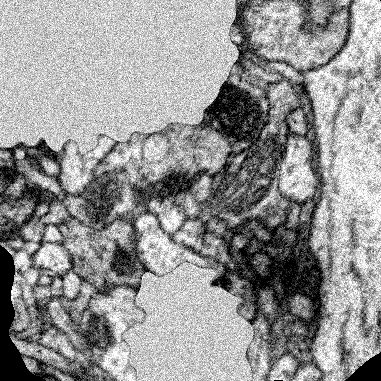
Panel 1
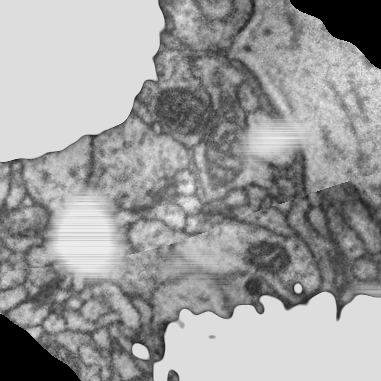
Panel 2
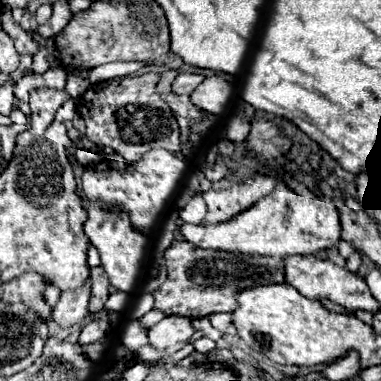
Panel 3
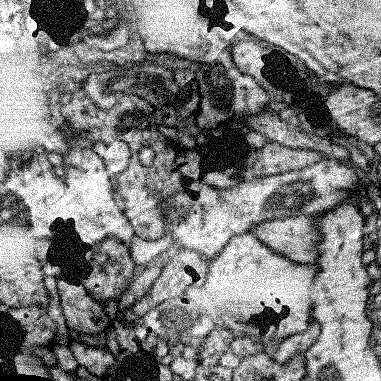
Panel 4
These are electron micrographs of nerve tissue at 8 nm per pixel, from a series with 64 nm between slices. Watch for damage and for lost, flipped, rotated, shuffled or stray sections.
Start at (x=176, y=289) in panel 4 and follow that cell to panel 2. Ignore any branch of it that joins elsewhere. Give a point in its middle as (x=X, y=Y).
(x=140, y=270)

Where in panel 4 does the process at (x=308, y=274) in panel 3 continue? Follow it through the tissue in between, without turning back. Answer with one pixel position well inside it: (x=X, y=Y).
(x=290, y=236)

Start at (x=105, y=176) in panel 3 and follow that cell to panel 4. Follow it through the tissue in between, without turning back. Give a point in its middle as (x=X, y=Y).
(x=146, y=215)

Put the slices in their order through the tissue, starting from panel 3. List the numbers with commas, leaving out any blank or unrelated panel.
3, 1, 2, 4

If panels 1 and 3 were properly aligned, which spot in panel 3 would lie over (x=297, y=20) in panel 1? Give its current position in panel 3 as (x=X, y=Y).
(x=112, y=24)

